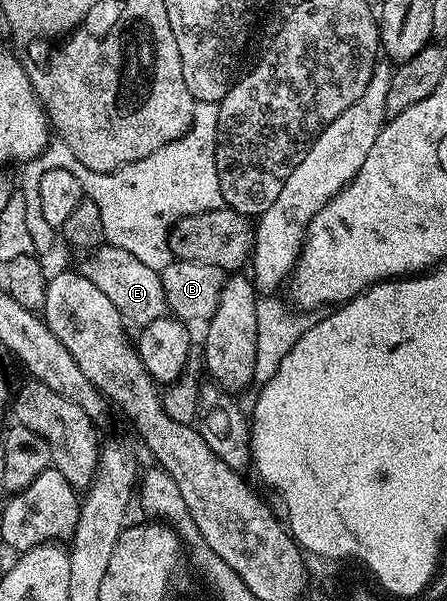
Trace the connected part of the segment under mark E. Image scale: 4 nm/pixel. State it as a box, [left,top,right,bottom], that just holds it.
[81,242,167,326]

